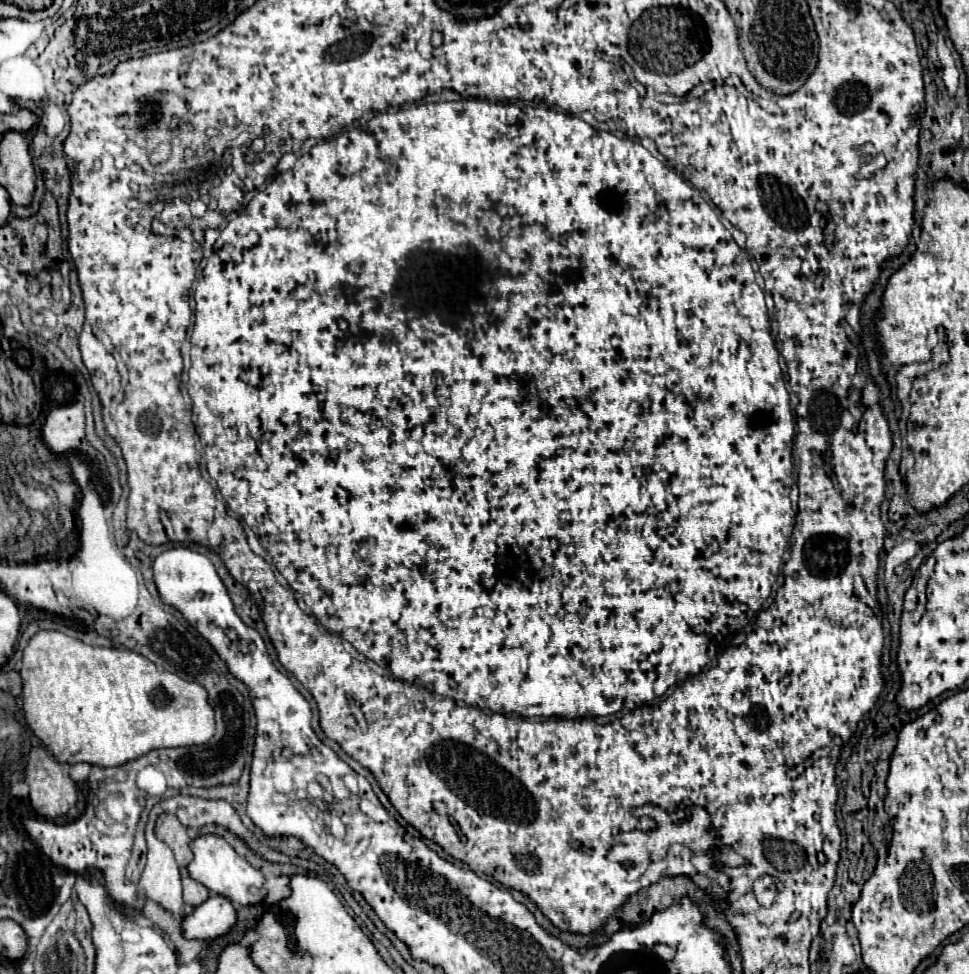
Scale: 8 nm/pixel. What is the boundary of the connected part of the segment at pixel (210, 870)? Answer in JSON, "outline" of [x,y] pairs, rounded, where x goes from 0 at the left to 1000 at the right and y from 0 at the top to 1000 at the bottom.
{"outline":[[[224,856],[205,858],[197,864],[197,873],[201,877],[199,885],[195,887],[195,897],[199,903],[207,906],[212,912],[216,912],[222,918],[236,922],[240,928],[257,930],[273,924],[276,914],[271,910],[271,903],[273,903],[271,897],[263,893],[251,879],[247,879],[230,858],[224,858]]]}

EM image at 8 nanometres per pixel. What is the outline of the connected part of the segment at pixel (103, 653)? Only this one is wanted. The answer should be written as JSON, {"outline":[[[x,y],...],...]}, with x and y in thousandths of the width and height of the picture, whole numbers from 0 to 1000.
{"outline":[[[42,647],[38,649],[26,669],[24,669],[24,686],[22,686],[22,698],[24,698],[24,729],[26,729],[26,737],[28,743],[32,745],[34,754],[46,764],[46,768],[61,780],[67,784],[79,784],[79,782],[90,782],[96,786],[125,786],[129,782],[135,782],[148,774],[152,774],[154,770],[162,770],[162,768],[174,768],[174,766],[201,766],[201,764],[212,764],[220,754],[222,754],[222,737],[220,737],[220,727],[214,721],[214,710],[209,704],[201,702],[201,700],[193,700],[189,696],[185,696],[183,692],[176,692],[172,688],[162,686],[156,678],[152,678],[150,674],[131,667],[131,665],[100,665],[100,663],[90,663],[84,657],[71,655],[65,649],[59,647]]]}

